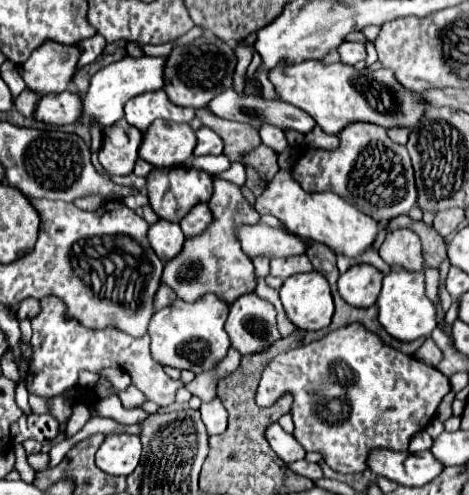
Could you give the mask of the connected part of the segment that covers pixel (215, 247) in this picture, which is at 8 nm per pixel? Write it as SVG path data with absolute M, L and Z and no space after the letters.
M217 177L213 181L213 187L215 187L215 191L213 191L213 197L209 199L209 207L215 217L213 223L209 225L209 229L205 233L201 233L193 239L187 239L183 251L175 259L165 263L165 269L163 269L163 281L169 287L173 287L175 293L179 295L179 299L183 299L183 301L197 301L207 293L215 293L225 303L233 303L237 297L253 293L257 287L253 263L241 251L241 245L235 239L233 229L237 225L257 223L259 213L255 211L255 207L251 207L251 203L247 203L243 199L243 191L239 185Z

